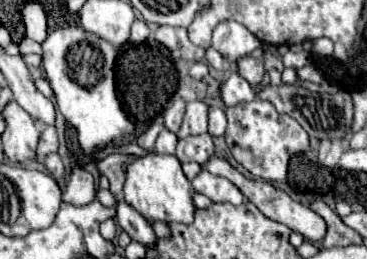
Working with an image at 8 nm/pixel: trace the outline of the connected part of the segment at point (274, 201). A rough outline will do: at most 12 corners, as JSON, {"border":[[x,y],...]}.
{"border":[[211,157],[209,173],[229,179],[269,219],[307,241],[325,237],[325,221],[267,181],[241,175]]}

